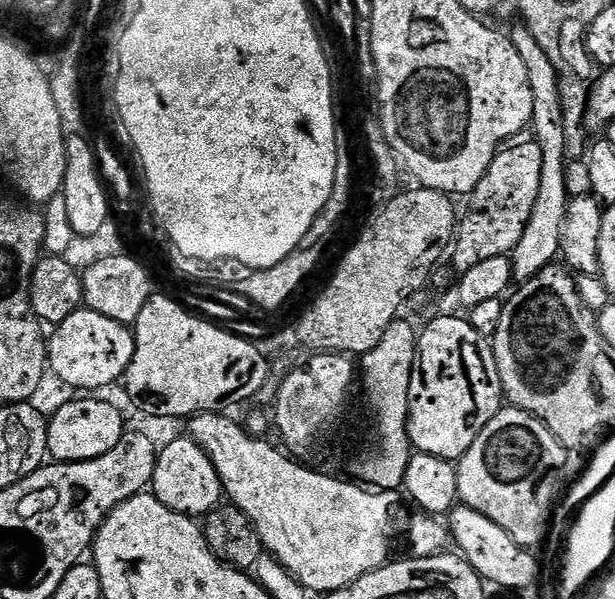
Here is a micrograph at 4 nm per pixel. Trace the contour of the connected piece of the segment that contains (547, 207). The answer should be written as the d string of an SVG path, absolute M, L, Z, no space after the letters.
M517 25L510 31L510 38L514 49L518 49L518 57L522 57L522 61L526 64L526 77L530 77L530 93L534 93L534 113L530 131L536 134L533 135L534 141L542 149L542 175L538 197L521 240L510 254L512 278L517 284L521 284L553 266L561 254L560 242L564 236L564 222L570 202L564 171L566 160L569 158L568 131L564 128L566 120L563 103L560 100L560 81L553 62L525 26Z

